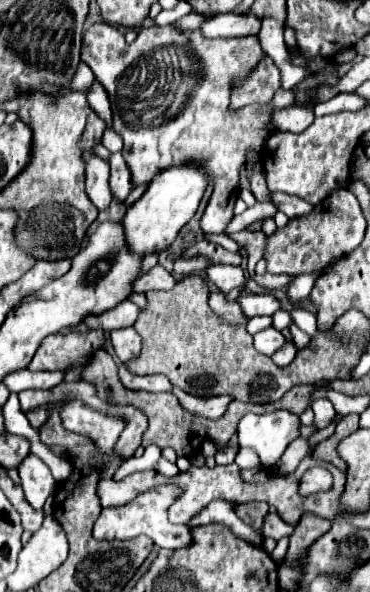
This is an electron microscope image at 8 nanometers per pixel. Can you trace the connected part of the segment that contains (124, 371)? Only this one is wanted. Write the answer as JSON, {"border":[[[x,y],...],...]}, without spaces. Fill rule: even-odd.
{"border":[[[126,364],[118,366],[120,380],[134,390],[150,390],[150,392],[170,392],[170,380],[164,374],[150,374],[150,376],[138,376],[128,370]]]}

